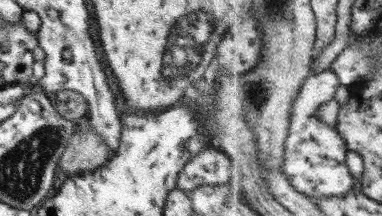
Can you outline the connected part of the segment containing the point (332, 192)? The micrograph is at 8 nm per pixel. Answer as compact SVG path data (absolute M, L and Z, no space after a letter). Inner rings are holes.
M333 70L321 74L312 74L303 84L299 96L295 98L294 113L291 116L290 136L286 142L285 164L282 171L286 173L291 184L312 200L340 197L346 195L355 184L355 176L347 166L349 148L337 128L315 117L319 107L335 98L337 88L343 83Z

